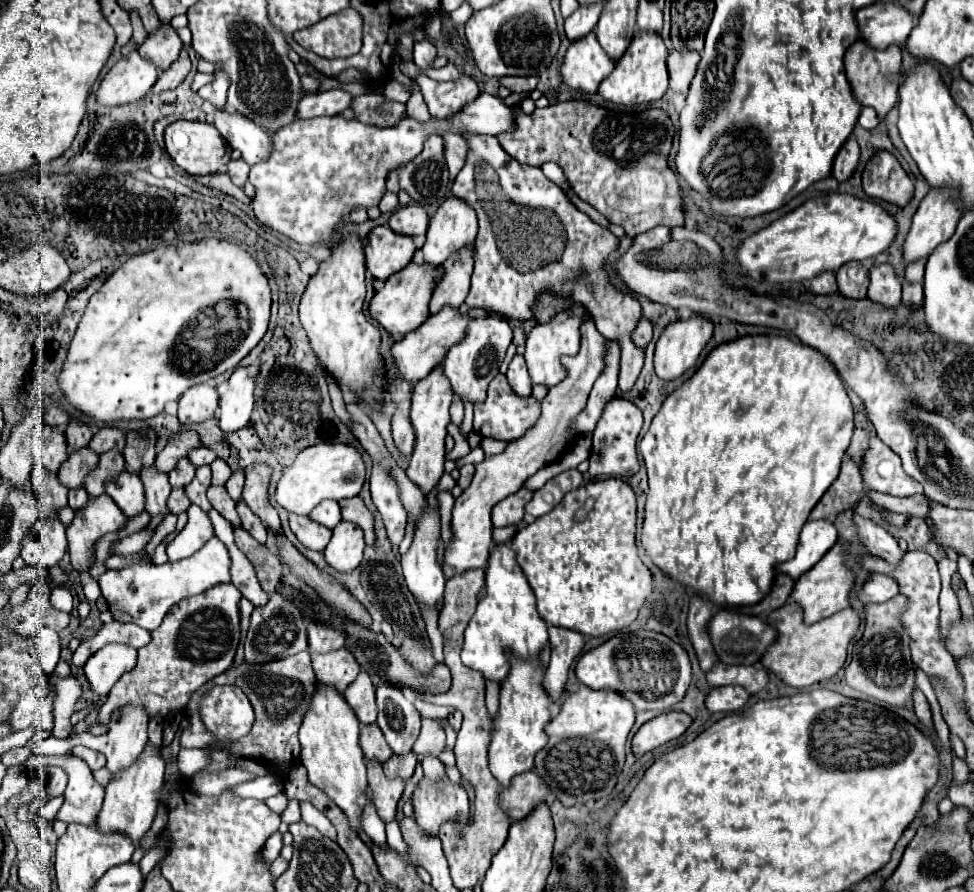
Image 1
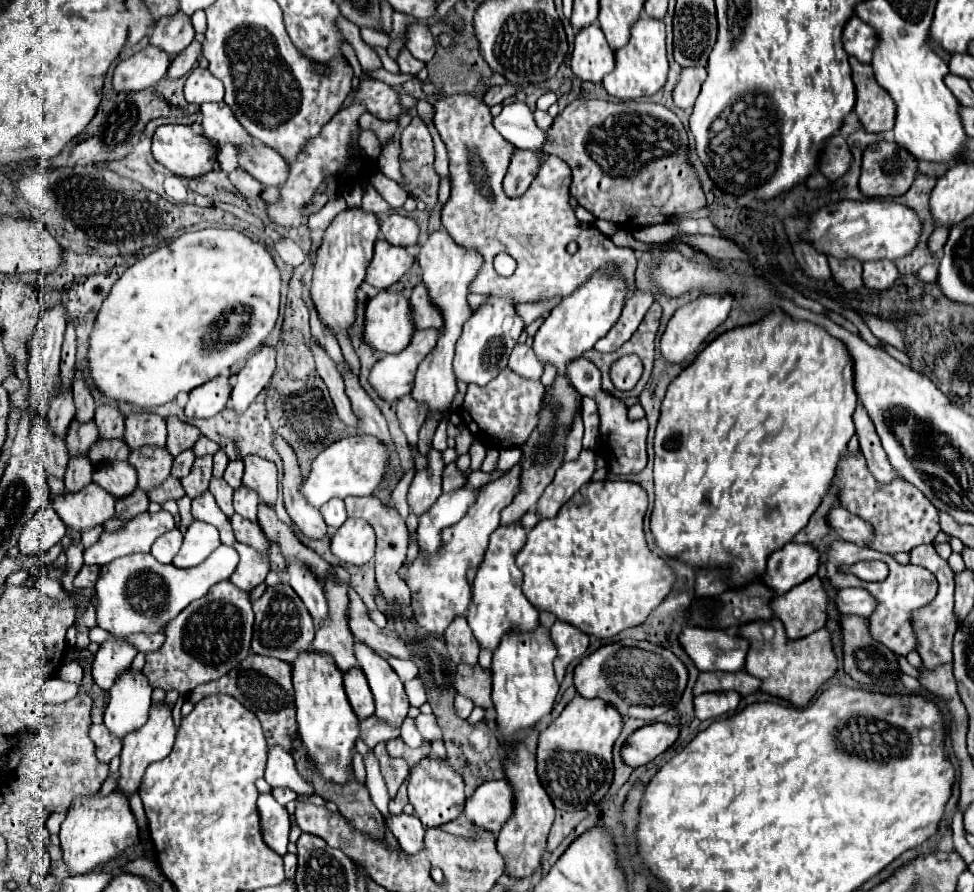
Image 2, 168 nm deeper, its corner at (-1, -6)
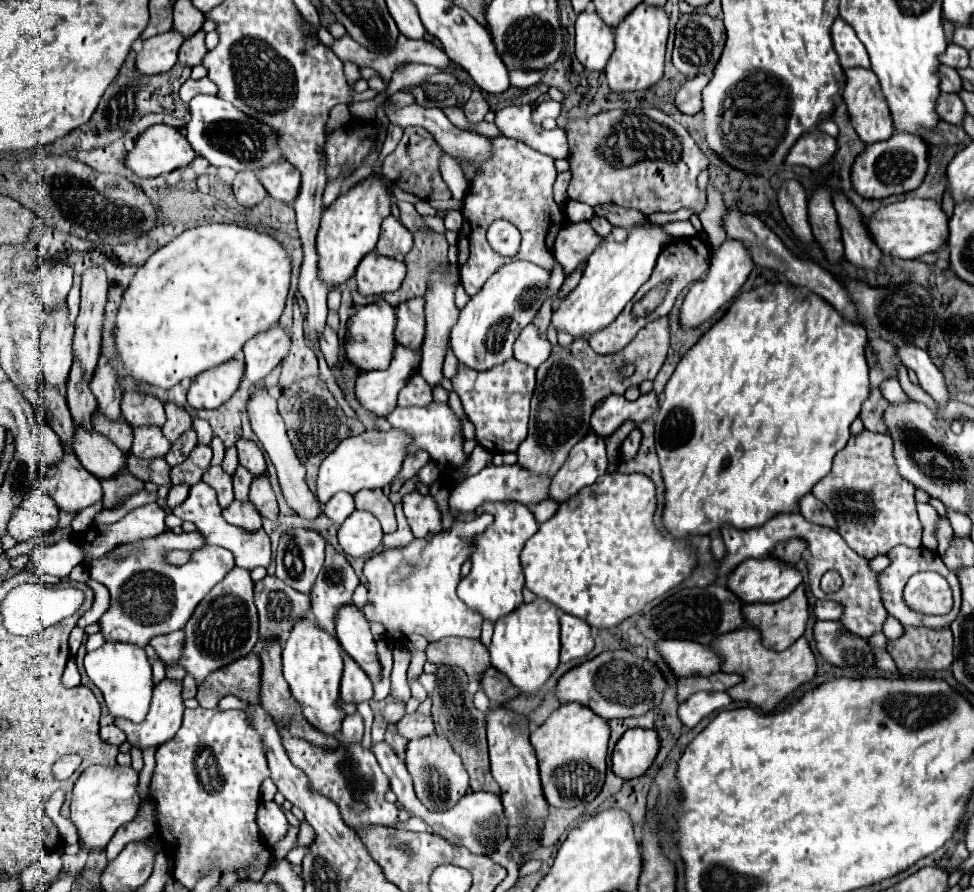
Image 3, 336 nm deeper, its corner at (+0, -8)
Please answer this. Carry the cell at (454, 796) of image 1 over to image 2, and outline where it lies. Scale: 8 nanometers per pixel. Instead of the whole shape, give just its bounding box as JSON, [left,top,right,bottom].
[408,756,466,828]

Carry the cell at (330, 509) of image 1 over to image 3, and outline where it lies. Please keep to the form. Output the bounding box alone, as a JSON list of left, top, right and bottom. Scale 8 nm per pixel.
[323,492,355,526]

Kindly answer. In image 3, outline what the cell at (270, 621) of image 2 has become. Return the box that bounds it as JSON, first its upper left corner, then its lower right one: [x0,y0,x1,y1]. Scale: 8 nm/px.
[255,576,309,644]

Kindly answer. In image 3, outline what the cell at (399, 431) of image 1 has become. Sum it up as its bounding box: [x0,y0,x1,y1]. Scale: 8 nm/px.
[397,372,433,408]

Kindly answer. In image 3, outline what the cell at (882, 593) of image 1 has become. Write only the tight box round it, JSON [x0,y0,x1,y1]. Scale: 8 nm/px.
[815,600,843,620]

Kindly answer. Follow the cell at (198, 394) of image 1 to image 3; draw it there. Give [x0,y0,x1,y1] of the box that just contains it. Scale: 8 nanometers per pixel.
[187,360,243,410]

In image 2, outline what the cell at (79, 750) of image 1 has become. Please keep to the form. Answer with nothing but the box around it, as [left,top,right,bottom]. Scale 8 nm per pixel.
[90,724,122,762]

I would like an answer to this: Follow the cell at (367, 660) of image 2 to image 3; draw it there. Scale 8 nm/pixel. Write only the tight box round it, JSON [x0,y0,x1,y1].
[337,604,383,682]

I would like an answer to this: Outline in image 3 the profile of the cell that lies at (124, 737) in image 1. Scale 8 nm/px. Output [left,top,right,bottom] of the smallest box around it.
[85,642,151,722]

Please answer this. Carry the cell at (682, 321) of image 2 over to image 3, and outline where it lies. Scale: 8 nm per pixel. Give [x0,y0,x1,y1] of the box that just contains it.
[679,240,753,330]

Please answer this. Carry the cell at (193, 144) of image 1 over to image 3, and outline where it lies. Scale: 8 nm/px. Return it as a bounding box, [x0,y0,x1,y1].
[127,124,197,176]

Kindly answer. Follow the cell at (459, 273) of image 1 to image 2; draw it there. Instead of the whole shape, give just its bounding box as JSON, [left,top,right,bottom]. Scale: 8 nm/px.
[410,284,442,330]

